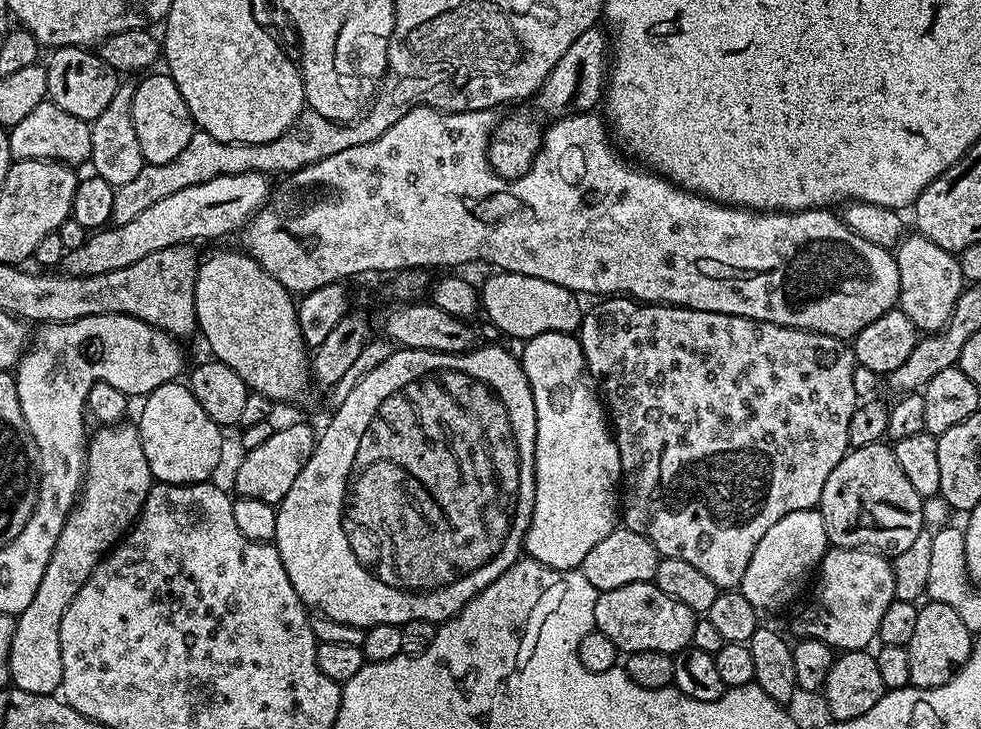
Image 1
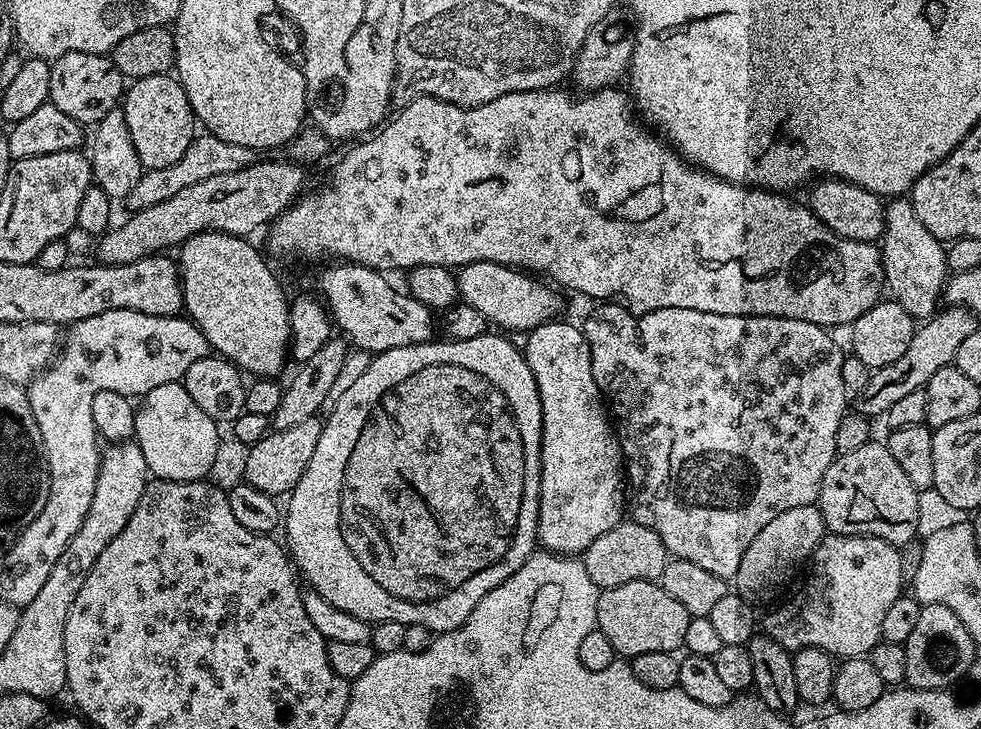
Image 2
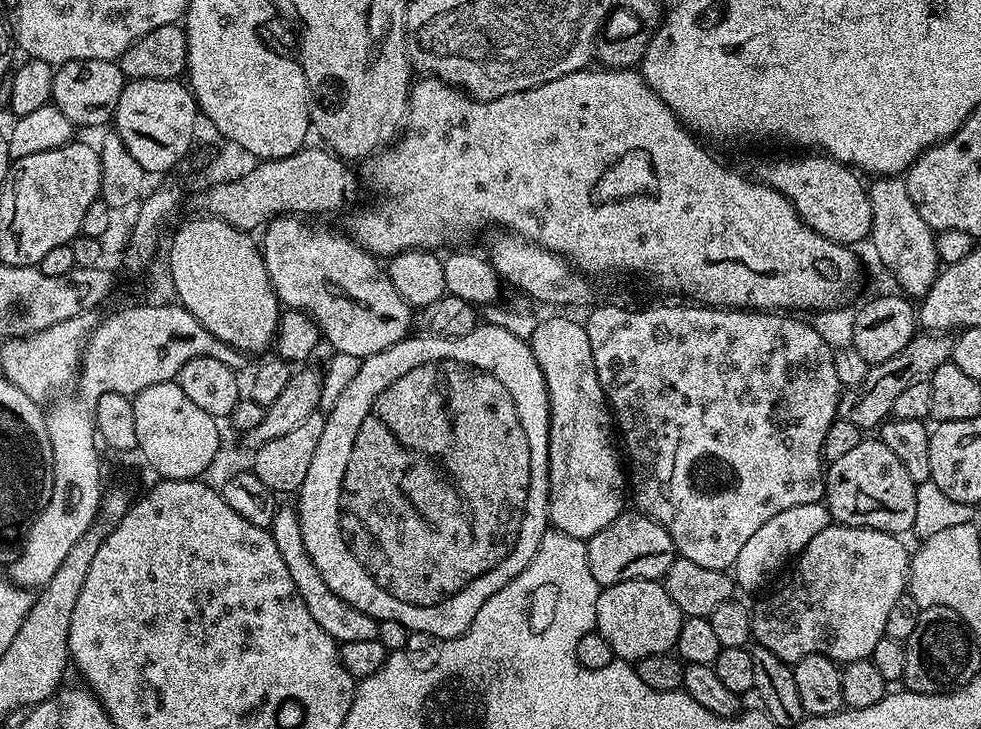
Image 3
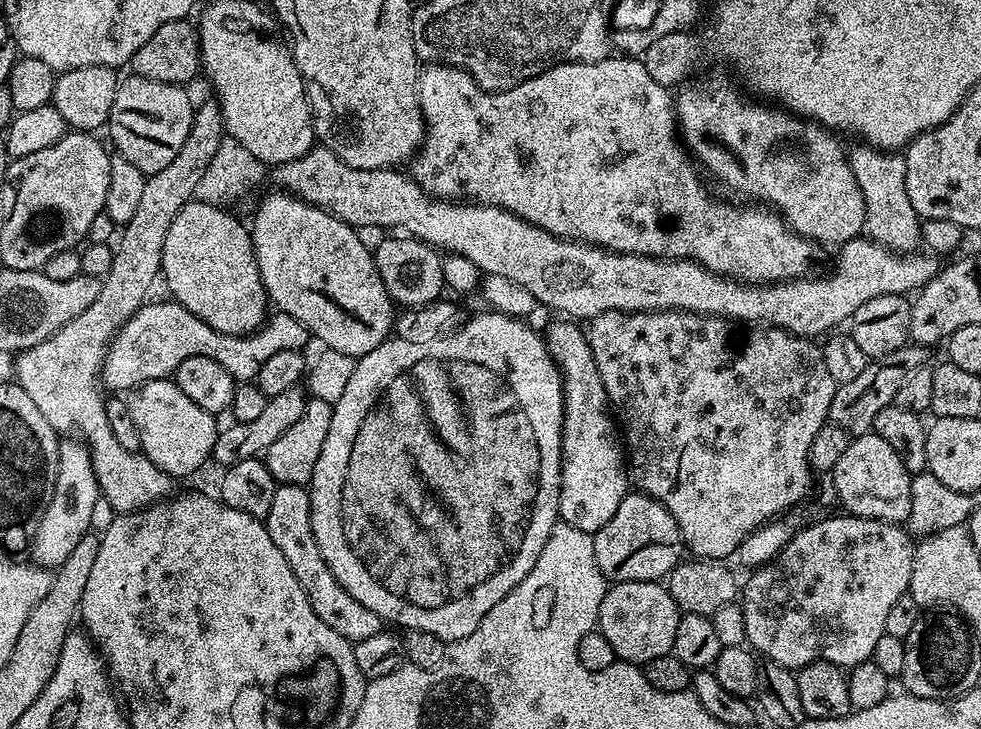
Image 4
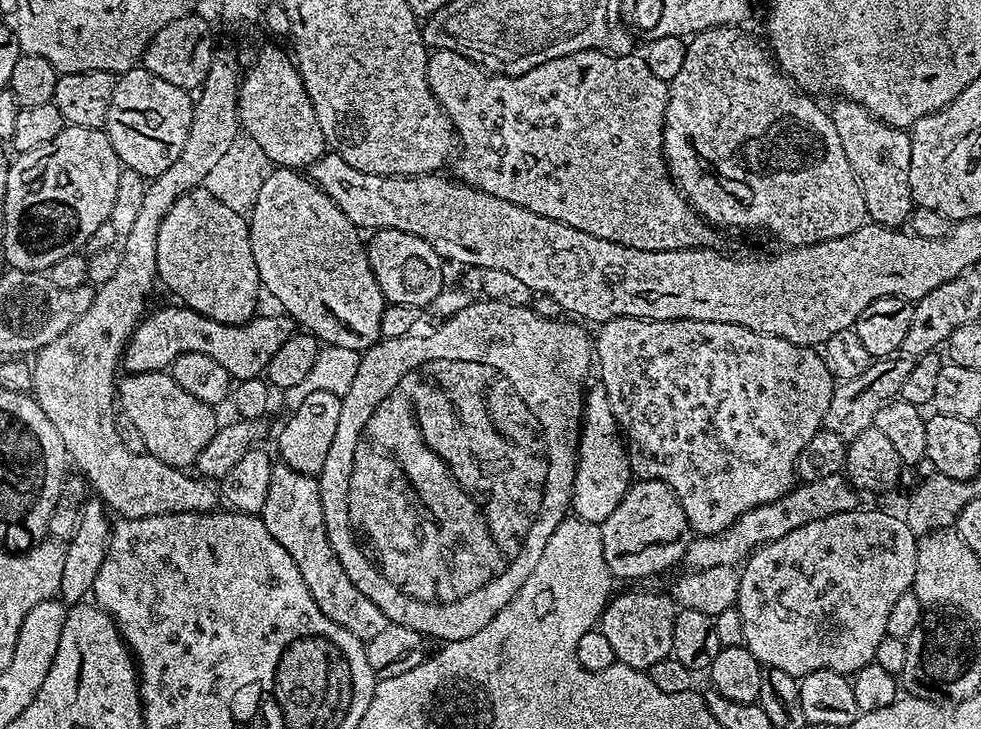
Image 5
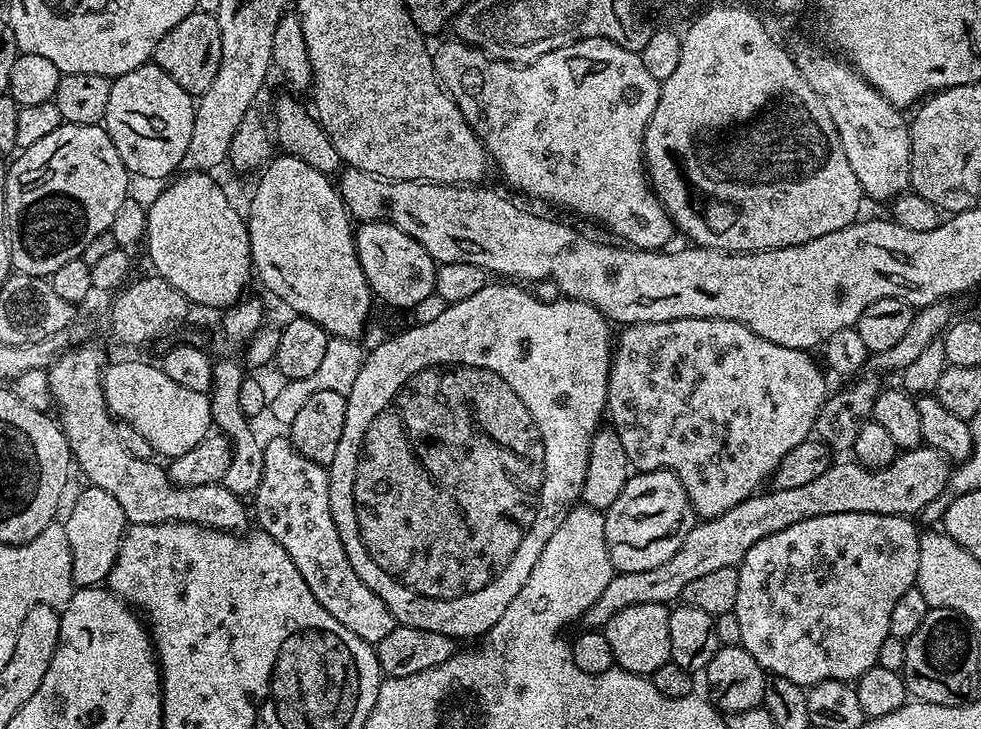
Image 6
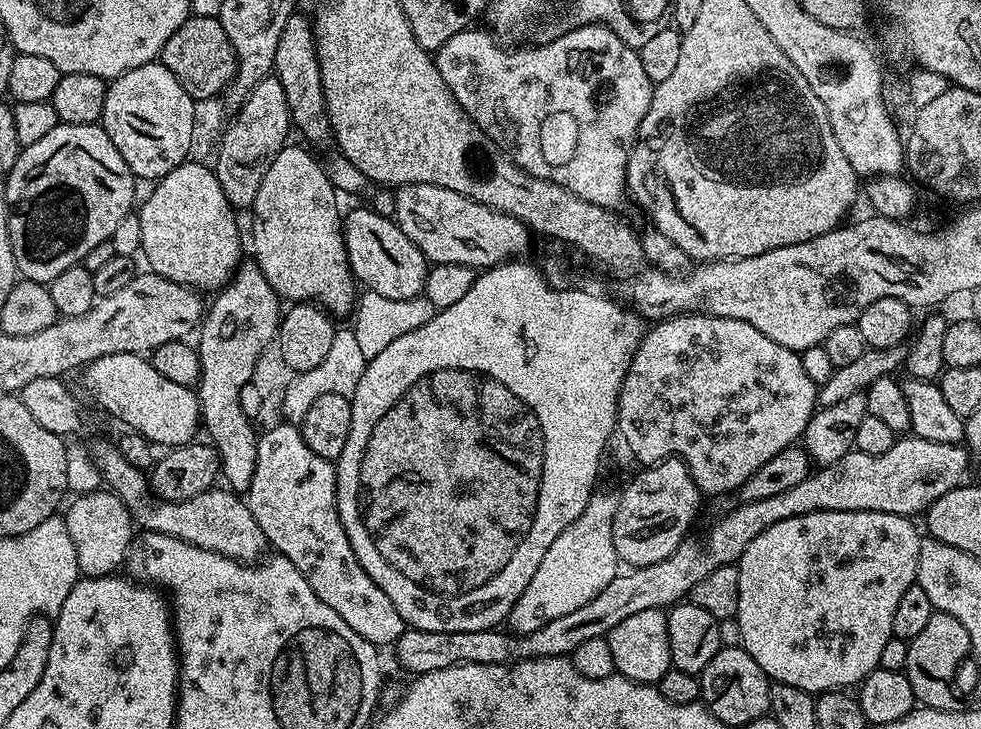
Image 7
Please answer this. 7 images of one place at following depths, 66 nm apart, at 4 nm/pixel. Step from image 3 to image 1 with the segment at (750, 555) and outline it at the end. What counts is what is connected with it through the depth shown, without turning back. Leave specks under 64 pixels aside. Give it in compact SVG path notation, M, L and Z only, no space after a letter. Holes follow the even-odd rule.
M819 507L794 510L794 514L778 518L778 522L774 522L774 526L762 534L762 540L758 546L754 546L746 574L742 574L738 590L761 613L784 608L803 590L804 583L813 579L829 547L826 522L822 522Z

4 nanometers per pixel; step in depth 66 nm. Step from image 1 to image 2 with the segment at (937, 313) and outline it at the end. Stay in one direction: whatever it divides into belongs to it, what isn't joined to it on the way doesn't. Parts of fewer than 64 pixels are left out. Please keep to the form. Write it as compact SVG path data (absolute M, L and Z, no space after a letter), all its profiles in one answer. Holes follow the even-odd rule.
M892 198L885 203L884 235L878 247L880 259L884 261L884 282L891 299L897 300L913 318L935 316L950 275L948 253L945 245L918 222L911 199Z

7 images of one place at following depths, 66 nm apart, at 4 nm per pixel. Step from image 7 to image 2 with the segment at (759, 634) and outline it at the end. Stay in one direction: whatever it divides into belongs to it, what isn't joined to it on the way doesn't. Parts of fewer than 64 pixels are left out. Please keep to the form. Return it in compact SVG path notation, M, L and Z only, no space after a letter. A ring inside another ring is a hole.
M825 535L819 546L812 552L808 577L804 585L781 606L777 612L762 620L763 635L768 636L778 646L794 653L800 648L826 650L834 658L864 658L872 647L881 640L882 618L890 606L902 595L906 584L904 564L900 561L901 549L895 544L873 536Z

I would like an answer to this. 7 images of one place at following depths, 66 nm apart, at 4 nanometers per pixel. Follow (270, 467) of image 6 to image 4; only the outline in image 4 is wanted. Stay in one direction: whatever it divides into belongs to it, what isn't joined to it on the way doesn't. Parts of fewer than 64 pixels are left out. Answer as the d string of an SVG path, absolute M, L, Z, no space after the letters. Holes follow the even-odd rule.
M281 484L274 490L274 503L270 506L270 514L266 518L266 527L274 546L286 554L286 562L290 562L290 570L294 570L294 578L298 578L298 586L306 590L306 598L310 598L310 606L314 606L314 614L342 634L342 638L351 640L353 644L362 642L362 638L371 638L382 631L382 621L374 610L366 610L362 602L358 602L346 590L342 590L334 574L330 574L330 566L322 558L322 550L318 550L318 542L314 542L312 529L312 511L308 488L303 484Z

